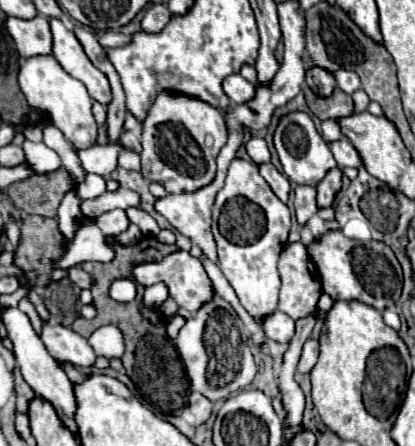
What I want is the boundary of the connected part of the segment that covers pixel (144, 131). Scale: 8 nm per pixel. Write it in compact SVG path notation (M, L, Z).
M161 91L151 105L145 121L141 123L141 177L149 183L163 185L169 193L181 193L181 191L197 191L199 187L205 187L215 177L215 157L219 149L227 141L227 127L225 119L221 117L221 111L213 105L179 93L179 91Z

